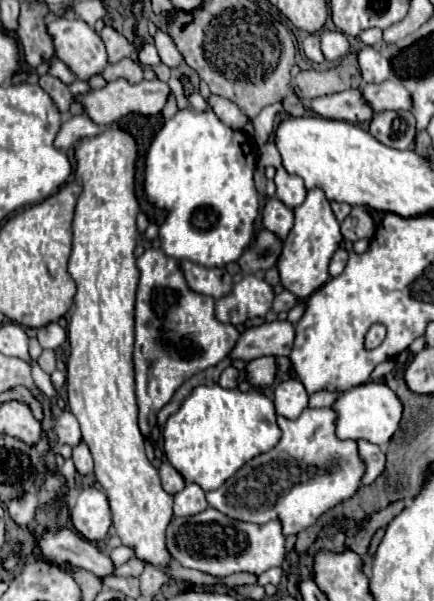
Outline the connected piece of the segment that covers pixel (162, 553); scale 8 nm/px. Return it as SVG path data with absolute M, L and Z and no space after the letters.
M108 128L94 138L84 138L76 146L76 178L82 182L82 194L74 214L74 238L72 254L68 260L68 272L74 278L78 292L74 296L74 312L68 324L70 358L68 358L68 404L76 416L82 440L88 444L94 458L94 476L108 496L114 528L124 546L134 550L134 556L158 570L166 570L174 558L166 548L166 528L172 520L172 496L164 492L158 470L150 464L144 452L144 438L138 428L138 406L134 396L134 368L132 368L132 346L134 346L134 298L140 272L136 270L136 214L138 200L134 196L134 162L136 162L136 140L120 130Z

